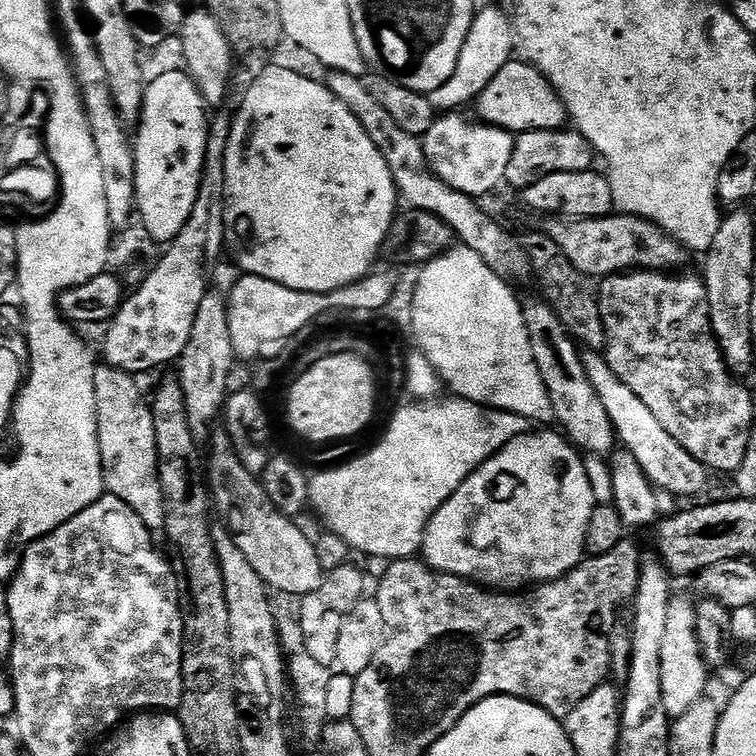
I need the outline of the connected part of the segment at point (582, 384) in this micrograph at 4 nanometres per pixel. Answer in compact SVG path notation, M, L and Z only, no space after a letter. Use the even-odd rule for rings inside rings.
M537 298L523 305L526 330L530 334L530 346L534 350L534 362L538 362L538 374L542 374L542 382L546 382L546 394L550 398L550 406L556 415L555 423L562 429L563 435L581 453L593 452L596 456L607 457L617 447L616 427L610 422L610 414L602 407L602 398L594 394L594 386L590 386L590 378L586 378L586 370L580 361L581 349L569 336L566 326L558 318L558 314L543 299Z

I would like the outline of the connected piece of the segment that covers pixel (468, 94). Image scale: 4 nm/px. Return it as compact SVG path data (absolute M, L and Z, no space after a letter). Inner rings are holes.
M481 7L472 20L470 34L466 34L466 42L462 42L462 54L458 54L458 66L454 66L454 74L438 90L427 93L428 101L436 107L437 113L447 114L471 105L490 86L494 74L502 70L509 60L513 59L514 20L507 11L500 8Z

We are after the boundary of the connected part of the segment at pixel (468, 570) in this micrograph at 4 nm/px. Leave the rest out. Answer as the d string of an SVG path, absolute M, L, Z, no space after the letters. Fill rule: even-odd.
M529 430L524 435L515 436L510 442L506 442L506 446L502 446L502 450L498 450L498 454L491 456L480 468L475 468L470 474L470 478L466 478L466 482L462 482L462 486L458 486L458 490L454 490L450 499L430 518L424 531L422 545L422 559L428 567L434 569L435 572L461 576L462 579L470 580L472 583L489 590L499 590L505 594L512 594L517 590L527 589L529 586L557 580L560 576L577 568L580 561L585 559L586 526L590 526L590 514L594 514L598 503L596 492L592 489L592 480L588 477L588 468L584 465L585 457L559 431L556 431L557 433L548 432L552 430L536 431L540 432Z

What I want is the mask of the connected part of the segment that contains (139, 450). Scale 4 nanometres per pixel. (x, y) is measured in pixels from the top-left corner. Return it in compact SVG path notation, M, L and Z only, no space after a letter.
M107 366L97 367L94 374L94 402L98 418L98 446L104 471L104 486L107 495L122 498L122 502L126 502L126 506L130 506L130 510L134 510L134 514L142 518L149 532L160 534L164 531L164 499L160 489L160 459L154 434L154 418L149 401L146 396L144 400L136 380L137 377L131 372L122 372Z

